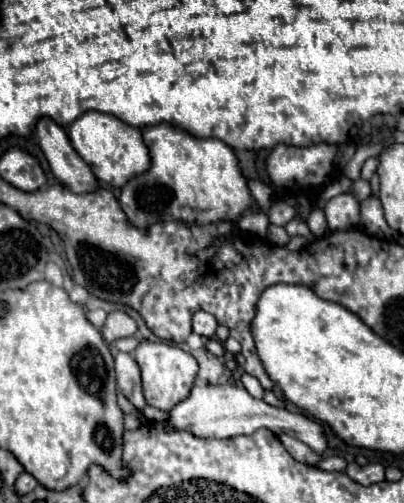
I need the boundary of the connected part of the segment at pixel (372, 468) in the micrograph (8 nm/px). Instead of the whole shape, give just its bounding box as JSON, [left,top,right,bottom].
[345,462,385,486]

